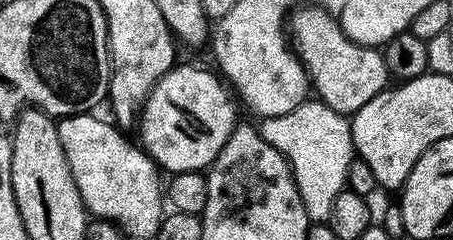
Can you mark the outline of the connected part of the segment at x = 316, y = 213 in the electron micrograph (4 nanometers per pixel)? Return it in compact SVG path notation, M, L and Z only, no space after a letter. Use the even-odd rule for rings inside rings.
M310 100L292 114L265 119L261 123L260 131L269 145L276 146L287 156L311 223L329 223L336 199L347 189L348 170L357 157L353 123L322 101Z

